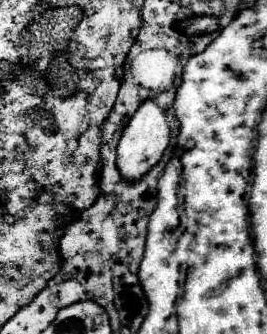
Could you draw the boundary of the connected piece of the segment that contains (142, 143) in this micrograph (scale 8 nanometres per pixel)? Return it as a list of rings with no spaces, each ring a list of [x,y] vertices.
[[[153,99],[143,101],[141,107],[131,117],[131,121],[127,123],[127,127],[123,129],[121,141],[117,145],[117,165],[119,165],[119,171],[123,173],[123,177],[127,177],[129,181],[137,181],[139,177],[143,177],[161,159],[163,151],[169,145],[169,135],[171,135],[171,131],[169,131],[167,119],[163,115],[163,109]]]

